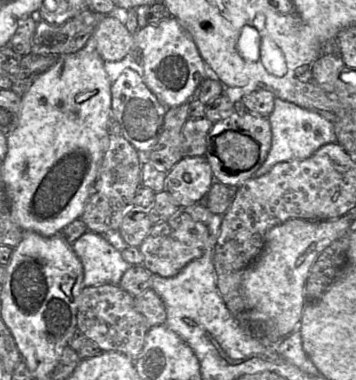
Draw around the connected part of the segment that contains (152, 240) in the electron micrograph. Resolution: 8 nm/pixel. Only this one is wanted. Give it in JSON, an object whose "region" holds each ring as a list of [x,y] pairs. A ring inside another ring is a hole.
{"region":[[[181,209],[168,220],[154,224],[141,245],[143,266],[152,274],[162,277],[176,276],[189,262],[201,257],[209,236],[208,228],[201,222],[195,222]]]}

